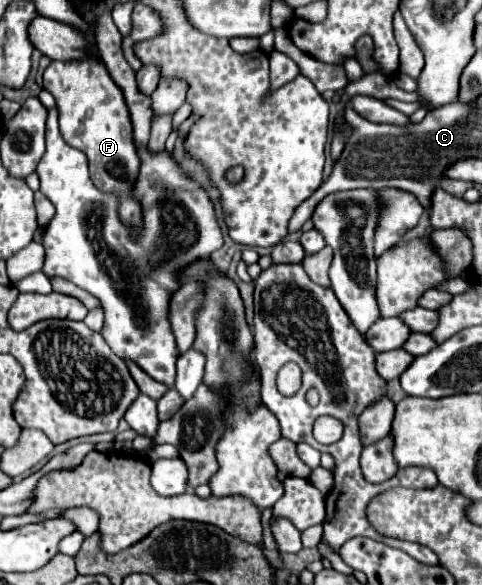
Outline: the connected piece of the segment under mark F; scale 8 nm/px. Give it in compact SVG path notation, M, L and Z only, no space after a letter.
M98 60L50 62L50 66L44 70L44 88L56 98L56 106L60 110L60 132L64 140L88 156L92 182L98 190L118 194L120 218L134 226L134 232L138 232L142 222L142 208L140 202L134 200L132 188L138 176L140 158L134 148L132 122L122 90L114 84L106 66Z

